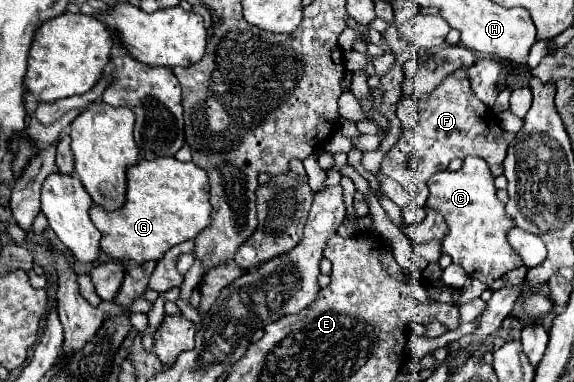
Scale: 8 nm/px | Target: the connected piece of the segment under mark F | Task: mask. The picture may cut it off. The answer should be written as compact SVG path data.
M468 68L450 74L424 102L408 96L398 100L396 116L402 122L402 134L384 156L380 170L394 178L410 196L420 196L418 202L426 196L428 178L446 170L454 158L464 160L466 156L478 156L488 162L494 176L502 174L502 160L510 140L504 140L504 132L498 134L490 130L490 110L474 96L466 72Z

